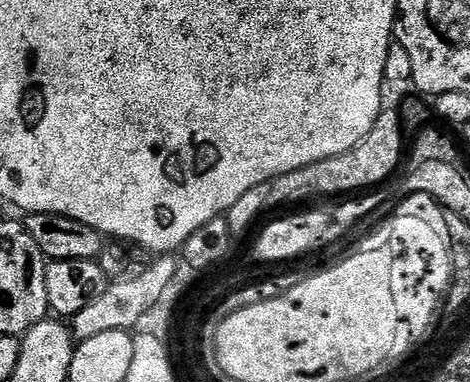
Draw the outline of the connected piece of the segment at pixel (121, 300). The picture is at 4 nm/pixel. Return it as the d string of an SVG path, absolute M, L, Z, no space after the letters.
M159 257L152 267L144 269L139 276L133 275L122 280L112 282L105 294L97 299L81 313L72 316L71 328L72 336L78 341L83 342L90 337L97 337L98 333L111 331L134 330L139 323L139 318L145 311L152 309L156 301L161 298L164 288L173 280L173 273L181 270L179 263L174 263L174 258Z

